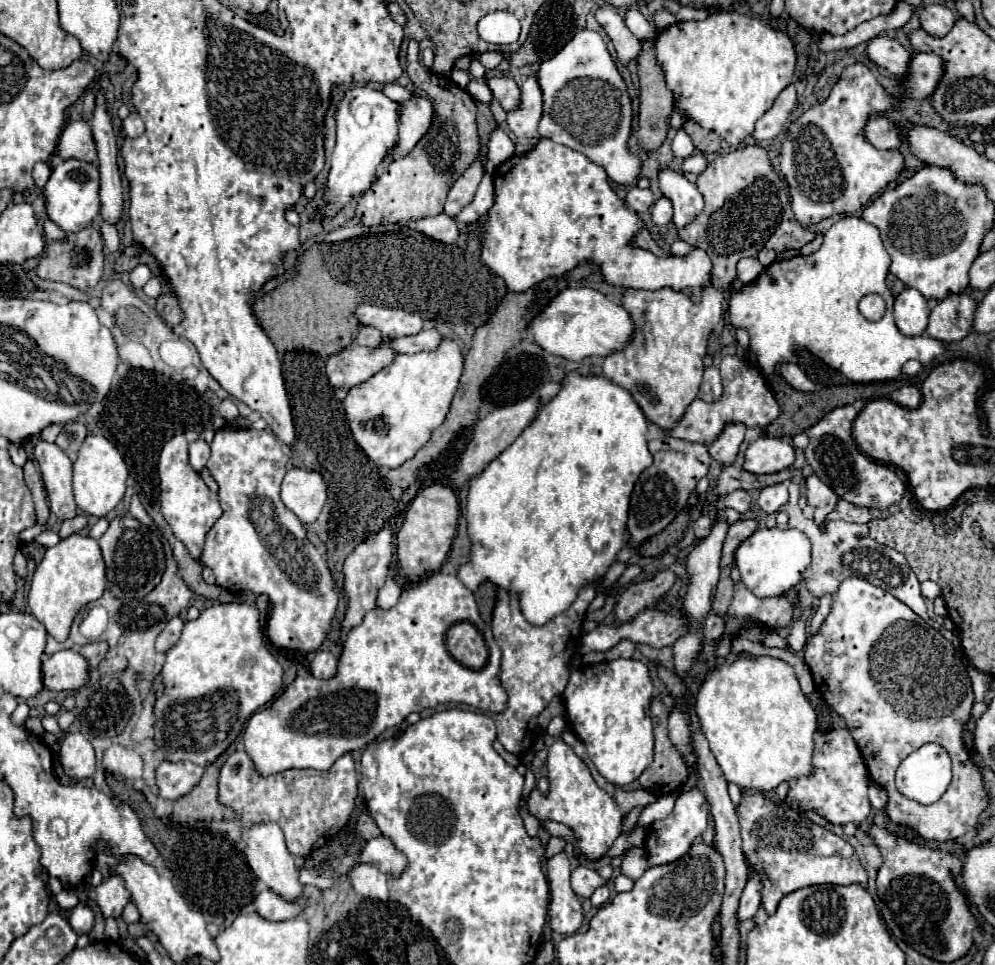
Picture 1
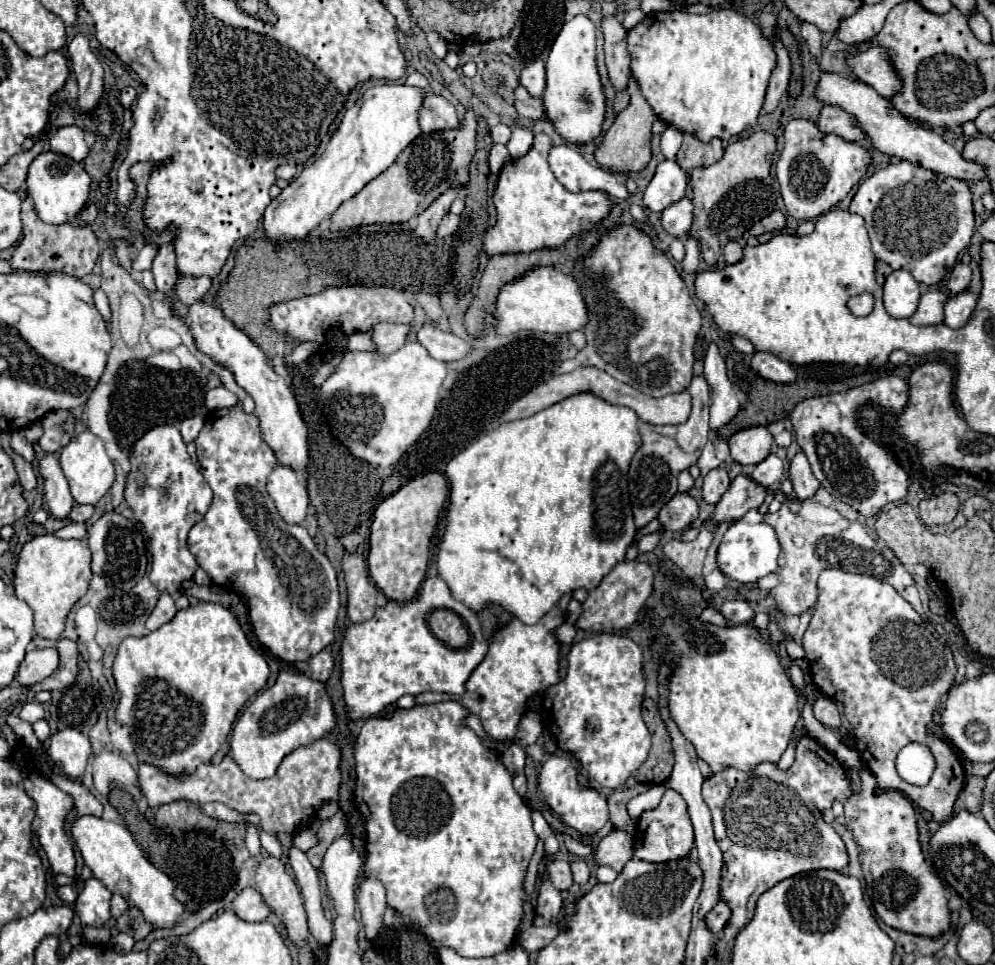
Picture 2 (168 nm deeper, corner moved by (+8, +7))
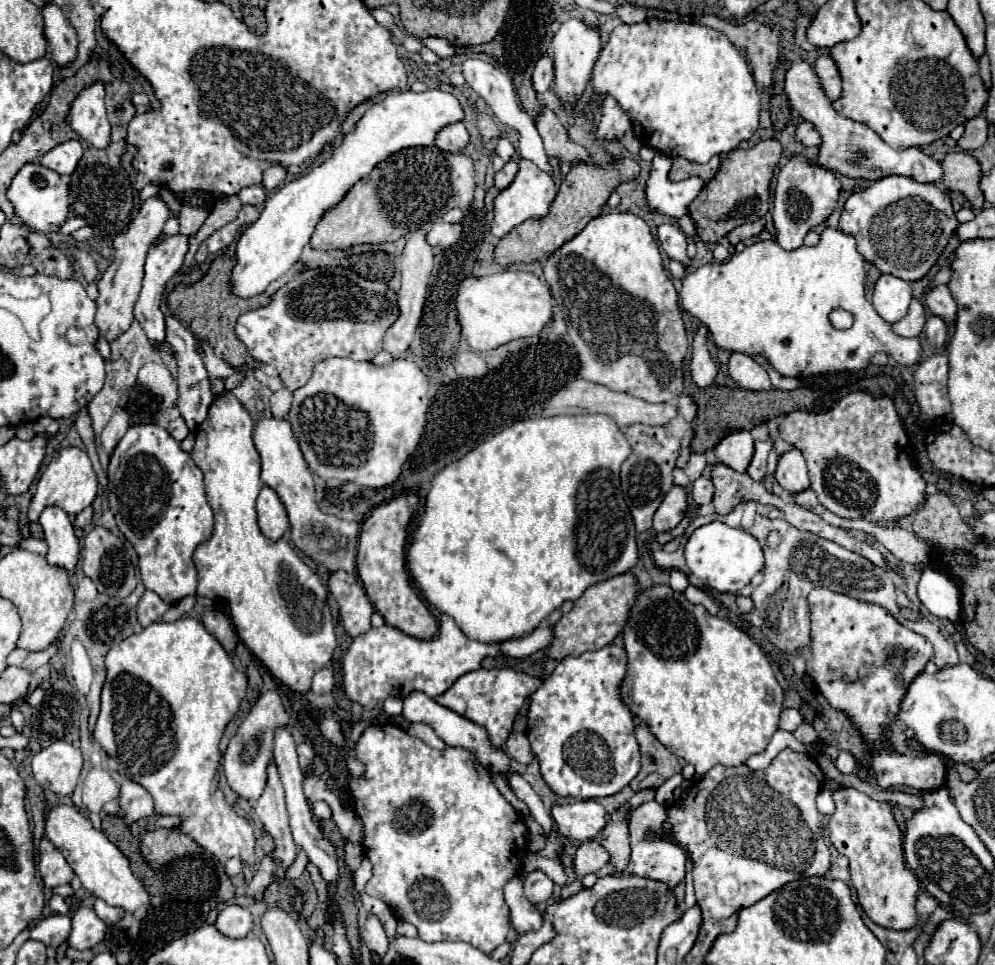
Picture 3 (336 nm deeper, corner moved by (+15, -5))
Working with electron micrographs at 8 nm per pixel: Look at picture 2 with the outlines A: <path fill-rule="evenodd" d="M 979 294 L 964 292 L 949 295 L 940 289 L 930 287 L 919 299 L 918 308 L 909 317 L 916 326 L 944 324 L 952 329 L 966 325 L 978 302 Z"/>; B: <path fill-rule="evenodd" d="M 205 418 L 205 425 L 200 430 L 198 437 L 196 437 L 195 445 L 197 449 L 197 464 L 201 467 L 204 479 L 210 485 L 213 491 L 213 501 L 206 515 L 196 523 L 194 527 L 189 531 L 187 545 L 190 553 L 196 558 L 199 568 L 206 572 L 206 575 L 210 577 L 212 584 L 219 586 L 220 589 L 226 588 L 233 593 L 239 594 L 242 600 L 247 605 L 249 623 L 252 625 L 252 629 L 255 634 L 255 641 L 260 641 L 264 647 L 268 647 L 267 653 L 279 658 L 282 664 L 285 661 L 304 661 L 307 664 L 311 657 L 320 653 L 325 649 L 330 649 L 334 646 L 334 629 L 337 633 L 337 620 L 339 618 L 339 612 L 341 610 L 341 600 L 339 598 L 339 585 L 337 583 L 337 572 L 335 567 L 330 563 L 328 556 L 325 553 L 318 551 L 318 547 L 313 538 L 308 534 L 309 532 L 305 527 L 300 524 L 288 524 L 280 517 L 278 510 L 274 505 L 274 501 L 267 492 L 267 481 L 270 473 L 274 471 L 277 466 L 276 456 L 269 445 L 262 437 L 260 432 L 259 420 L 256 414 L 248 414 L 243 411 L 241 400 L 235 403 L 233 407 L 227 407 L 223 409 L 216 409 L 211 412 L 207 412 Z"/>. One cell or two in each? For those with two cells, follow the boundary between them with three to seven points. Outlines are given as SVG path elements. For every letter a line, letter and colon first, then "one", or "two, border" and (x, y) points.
A: two, border (950, 295), (943, 304), (943, 323)
B: one

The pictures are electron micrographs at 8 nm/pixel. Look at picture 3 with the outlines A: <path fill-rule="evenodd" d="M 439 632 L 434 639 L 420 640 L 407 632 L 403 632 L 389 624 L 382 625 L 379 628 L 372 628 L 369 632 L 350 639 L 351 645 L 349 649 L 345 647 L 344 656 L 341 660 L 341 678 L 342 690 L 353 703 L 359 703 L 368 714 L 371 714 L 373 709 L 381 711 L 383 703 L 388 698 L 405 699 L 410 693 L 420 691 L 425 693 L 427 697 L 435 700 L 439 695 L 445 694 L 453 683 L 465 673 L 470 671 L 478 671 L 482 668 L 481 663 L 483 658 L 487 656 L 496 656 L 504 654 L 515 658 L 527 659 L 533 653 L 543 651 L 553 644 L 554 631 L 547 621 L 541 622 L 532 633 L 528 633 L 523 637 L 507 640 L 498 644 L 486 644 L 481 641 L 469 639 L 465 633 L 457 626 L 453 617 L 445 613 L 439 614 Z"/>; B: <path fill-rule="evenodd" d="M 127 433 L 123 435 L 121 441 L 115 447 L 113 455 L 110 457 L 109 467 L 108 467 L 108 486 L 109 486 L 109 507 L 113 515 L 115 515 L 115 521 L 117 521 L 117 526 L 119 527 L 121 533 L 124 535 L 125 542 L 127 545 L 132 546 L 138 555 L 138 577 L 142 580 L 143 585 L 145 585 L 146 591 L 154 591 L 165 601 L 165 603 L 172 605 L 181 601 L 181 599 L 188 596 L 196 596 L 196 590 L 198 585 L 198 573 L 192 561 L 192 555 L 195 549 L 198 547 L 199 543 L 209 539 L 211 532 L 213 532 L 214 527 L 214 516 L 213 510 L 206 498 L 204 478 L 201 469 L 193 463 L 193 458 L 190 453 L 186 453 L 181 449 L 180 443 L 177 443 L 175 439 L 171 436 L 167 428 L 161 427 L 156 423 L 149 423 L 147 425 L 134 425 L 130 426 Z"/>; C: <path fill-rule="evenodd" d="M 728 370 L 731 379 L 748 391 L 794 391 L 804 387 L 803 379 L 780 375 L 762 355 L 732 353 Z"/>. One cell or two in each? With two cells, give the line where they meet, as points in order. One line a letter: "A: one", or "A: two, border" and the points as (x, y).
A: one
B: one
C: two, border (751, 356), (765, 371), (774, 388)

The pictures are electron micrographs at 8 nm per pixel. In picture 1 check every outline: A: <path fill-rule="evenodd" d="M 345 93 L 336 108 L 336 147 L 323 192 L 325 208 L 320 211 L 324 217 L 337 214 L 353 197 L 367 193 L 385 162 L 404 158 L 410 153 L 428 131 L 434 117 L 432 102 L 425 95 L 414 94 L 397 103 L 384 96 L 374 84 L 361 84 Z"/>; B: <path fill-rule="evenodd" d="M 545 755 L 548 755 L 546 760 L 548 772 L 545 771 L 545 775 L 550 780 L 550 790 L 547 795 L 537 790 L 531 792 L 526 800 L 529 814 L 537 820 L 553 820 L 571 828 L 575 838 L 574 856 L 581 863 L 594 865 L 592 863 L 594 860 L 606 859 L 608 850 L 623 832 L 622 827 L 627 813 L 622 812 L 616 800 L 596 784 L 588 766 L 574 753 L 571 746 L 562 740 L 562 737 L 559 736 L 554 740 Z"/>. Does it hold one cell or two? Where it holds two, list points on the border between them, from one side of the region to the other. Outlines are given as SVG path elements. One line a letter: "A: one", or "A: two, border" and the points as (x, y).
A: two, border (399, 103), (398, 120), (396, 122), (397, 138), (386, 154), (386, 161)
B: one

